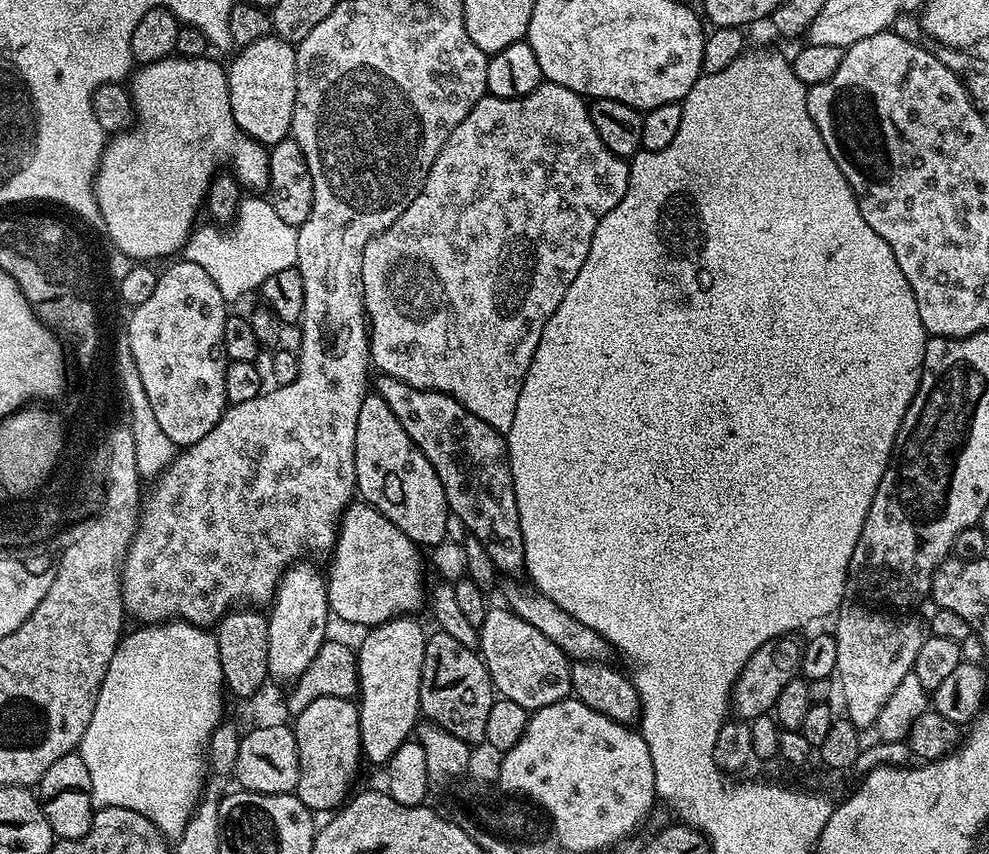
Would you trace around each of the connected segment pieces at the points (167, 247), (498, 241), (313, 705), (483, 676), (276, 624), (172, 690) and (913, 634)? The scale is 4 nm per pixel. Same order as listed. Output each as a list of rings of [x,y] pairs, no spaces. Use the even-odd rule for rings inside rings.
[[[173,54],[162,58],[158,62],[137,67],[130,76],[130,95],[134,109],[134,123],[130,130],[121,130],[111,137],[104,145],[104,153],[100,159],[100,166],[94,181],[94,191],[96,194],[96,206],[99,219],[104,219],[104,226],[108,230],[108,236],[120,252],[125,252],[128,256],[133,256],[136,262],[156,262],[159,256],[175,257],[183,249],[184,244],[194,231],[197,223],[196,215],[202,212],[206,204],[208,187],[212,177],[221,171],[223,164],[228,164],[232,160],[231,171],[234,173],[241,185],[248,190],[264,190],[268,187],[268,148],[260,144],[254,138],[250,138],[234,122],[234,114],[230,110],[230,90],[228,89],[228,74],[225,65],[219,64],[216,60],[208,60],[207,55],[202,55],[196,59]]]
[[[542,82],[530,94],[513,100],[484,95],[474,110],[470,110],[470,114],[458,122],[454,134],[446,138],[446,146],[442,146],[438,158],[434,158],[434,166],[430,166],[428,171],[428,181],[414,202],[402,210],[402,214],[387,230],[375,236],[362,254],[362,286],[366,323],[370,329],[371,363],[375,367],[377,364],[381,373],[410,386],[452,396],[471,414],[484,419],[501,434],[506,434],[510,426],[514,426],[518,394],[522,394],[526,370],[530,370],[534,350],[538,350],[538,338],[542,338],[542,330],[546,322],[550,322],[550,314],[558,310],[562,298],[566,298],[566,290],[570,290],[570,282],[578,278],[578,270],[582,270],[582,262],[586,262],[586,254],[590,254],[590,242],[594,238],[594,230],[598,230],[598,222],[606,218],[606,214],[618,206],[618,202],[622,202],[628,189],[625,157],[615,156],[606,142],[598,138],[598,130],[594,130],[588,110],[585,97],[579,96],[574,90],[566,90],[566,86],[547,82]]]
[[[317,698],[315,702],[310,702],[310,706],[306,706],[306,710],[295,713],[294,720],[300,763],[294,794],[313,814],[331,813],[349,799],[356,771],[362,765],[360,709],[357,701]]]
[[[439,630],[425,639],[420,679],[420,710],[431,723],[445,728],[469,746],[481,743],[486,734],[486,717],[494,699],[492,680],[479,651],[462,646],[458,638]]]
[[[293,562],[280,577],[280,585],[270,601],[268,617],[268,675],[273,681],[291,682],[314,662],[314,654],[329,639],[328,586],[325,577],[312,564]]]
[[[170,620],[163,624],[150,624],[137,627],[137,632],[129,631],[121,639],[116,648],[114,658],[110,658],[106,678],[100,687],[98,702],[94,706],[94,714],[90,714],[90,722],[84,731],[84,737],[80,739],[78,749],[82,762],[89,771],[91,795],[93,801],[99,807],[108,808],[118,806],[126,810],[134,810],[146,817],[165,838],[179,838],[186,822],[190,822],[196,805],[202,799],[200,791],[204,788],[204,768],[206,772],[206,749],[212,739],[212,732],[221,723],[220,717],[220,692],[224,688],[224,675],[222,674],[222,662],[220,661],[220,647],[216,645],[216,637],[209,629],[199,628],[193,624],[187,624],[185,620]]]
[[[852,602],[835,613],[834,635],[838,646],[838,677],[844,687],[844,704],[848,707],[846,718],[861,730],[875,725],[882,706],[898,687],[898,682],[912,671],[926,639],[926,628],[916,620],[899,620],[899,615],[884,610],[873,610]]]

